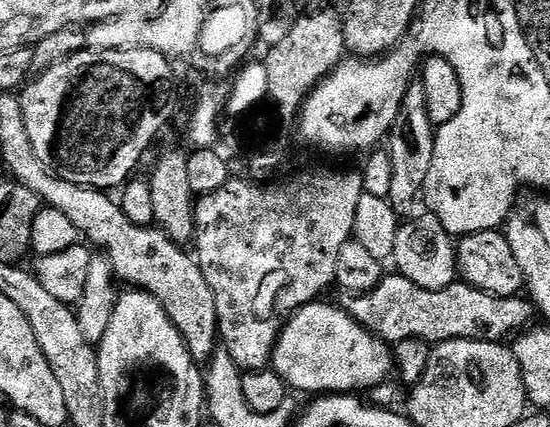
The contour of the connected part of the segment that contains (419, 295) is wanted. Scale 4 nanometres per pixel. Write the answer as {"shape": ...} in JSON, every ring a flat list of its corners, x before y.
{"shape":[[398,273,384,274,383,280,373,290,358,296,354,302,353,317,355,320,366,331,376,335,388,345,396,345,406,339,422,339,431,345,444,343,450,339,484,339,490,343,498,343,506,340,506,335,514,336,520,329,526,328,532,322,530,321,531,315,533,316,532,304,523,297,514,299,497,297,462,281,451,283,440,291,430,291,419,288,413,281]]}

